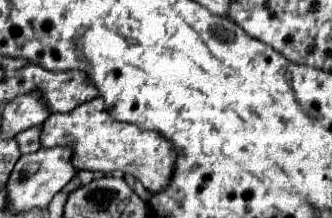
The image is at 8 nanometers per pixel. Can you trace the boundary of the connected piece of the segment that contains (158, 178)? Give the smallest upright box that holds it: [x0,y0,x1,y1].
[40,97,176,191]

